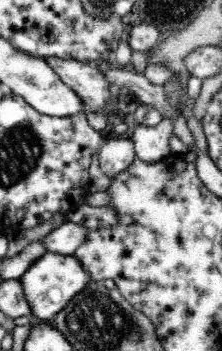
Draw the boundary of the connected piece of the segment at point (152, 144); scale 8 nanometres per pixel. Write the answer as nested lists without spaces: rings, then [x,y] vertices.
[[[162,117],[156,126],[134,128],[130,138],[135,147],[135,156],[146,163],[158,163],[160,159],[168,156],[170,150],[168,139],[173,134],[173,119]]]

